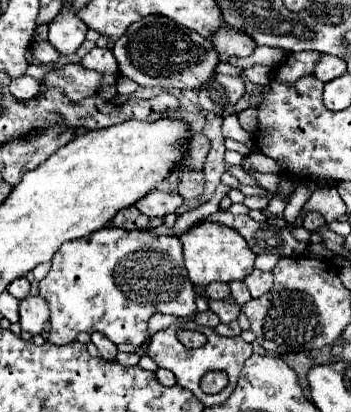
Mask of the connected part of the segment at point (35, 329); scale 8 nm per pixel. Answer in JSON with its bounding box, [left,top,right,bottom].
[19,295,51,335]

